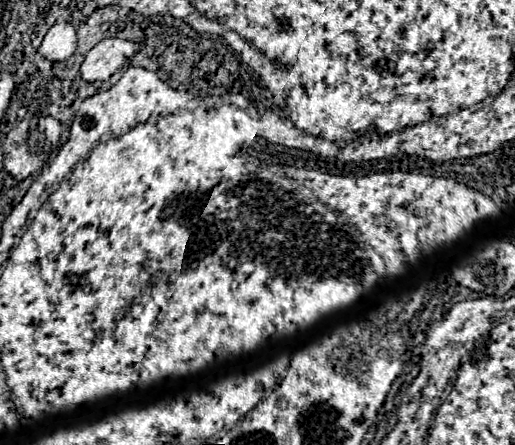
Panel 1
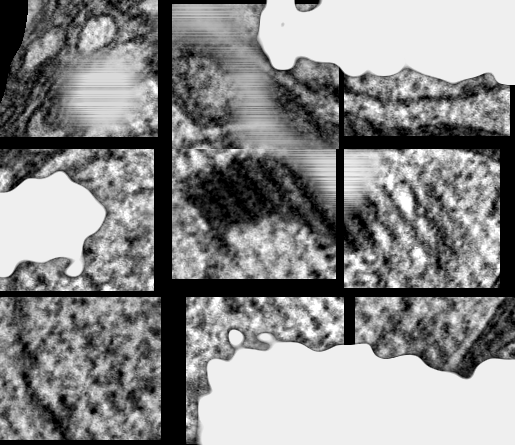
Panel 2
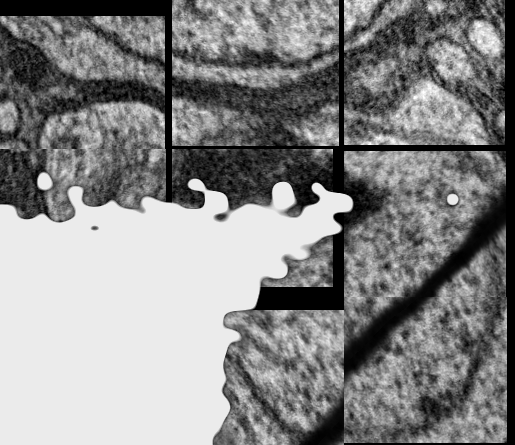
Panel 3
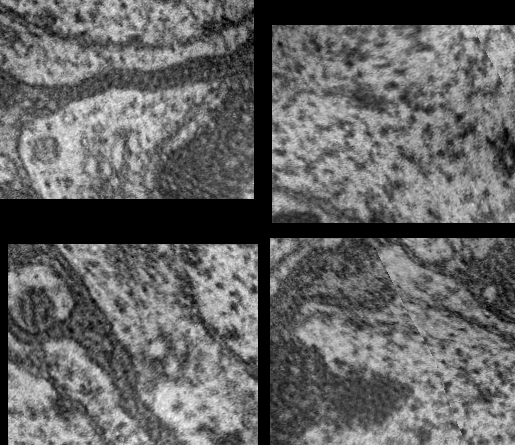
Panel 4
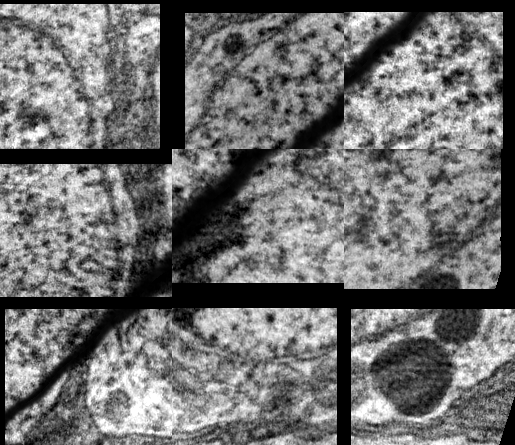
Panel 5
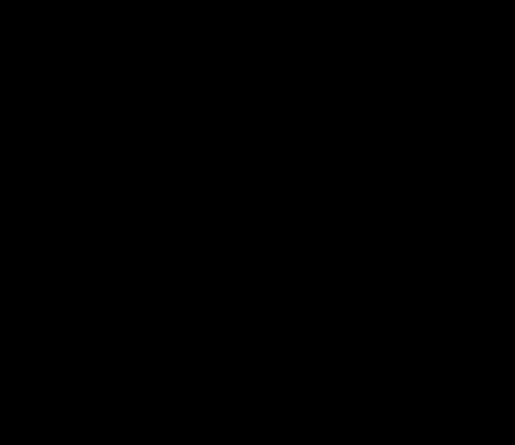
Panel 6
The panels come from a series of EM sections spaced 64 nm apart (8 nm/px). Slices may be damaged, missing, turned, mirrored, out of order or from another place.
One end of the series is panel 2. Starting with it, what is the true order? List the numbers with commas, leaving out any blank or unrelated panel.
2, 3, 4, 1, 5

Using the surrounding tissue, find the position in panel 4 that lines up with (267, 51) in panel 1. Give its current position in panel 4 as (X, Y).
(241, 13)

